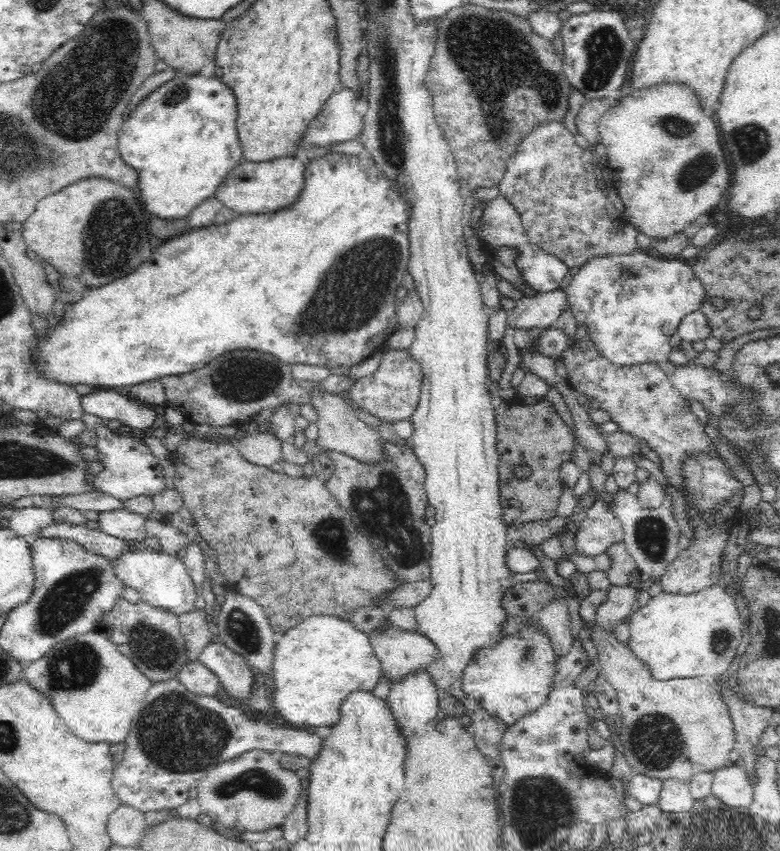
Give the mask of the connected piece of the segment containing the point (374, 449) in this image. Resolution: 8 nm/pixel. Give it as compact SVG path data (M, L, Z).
M316 392L312 397L312 407L318 413L318 439L315 442L320 449L344 454L368 465L383 461L384 444L377 429L362 422L356 408L341 394Z

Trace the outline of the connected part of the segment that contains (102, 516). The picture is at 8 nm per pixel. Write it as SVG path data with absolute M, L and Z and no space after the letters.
M110 510L110 512L99 512L98 529L106 534L123 538L124 540L135 540L144 542L146 536L146 518L141 515L123 510Z

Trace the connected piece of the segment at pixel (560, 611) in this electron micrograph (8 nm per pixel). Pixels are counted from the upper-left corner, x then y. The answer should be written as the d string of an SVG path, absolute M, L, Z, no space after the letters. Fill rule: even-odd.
M558 599L535 613L543 630L549 634L556 658L568 655L572 646L572 634L570 633L570 615L568 604L564 599Z

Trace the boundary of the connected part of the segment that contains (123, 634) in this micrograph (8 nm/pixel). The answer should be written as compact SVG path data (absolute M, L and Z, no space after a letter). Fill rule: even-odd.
M122 598L112 610L102 616L100 624L96 632L116 643L120 653L124 654L124 657L128 658L146 678L150 679L152 685L176 677L180 670L191 663L188 657L191 651L187 648L185 638L181 633L179 617L171 612L150 606L144 601L130 603Z

